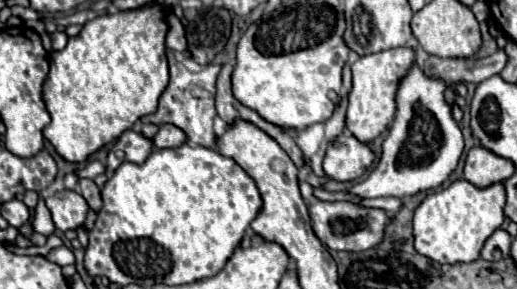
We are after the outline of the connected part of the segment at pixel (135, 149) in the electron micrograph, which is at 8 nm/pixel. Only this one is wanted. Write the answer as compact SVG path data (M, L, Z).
M128 129L128 131L124 131L124 133L120 135L120 139L116 141L114 149L124 151L126 161L140 165L140 163L144 163L146 157L152 153L154 143L152 143L152 139L144 137L142 133L136 133L136 131Z

